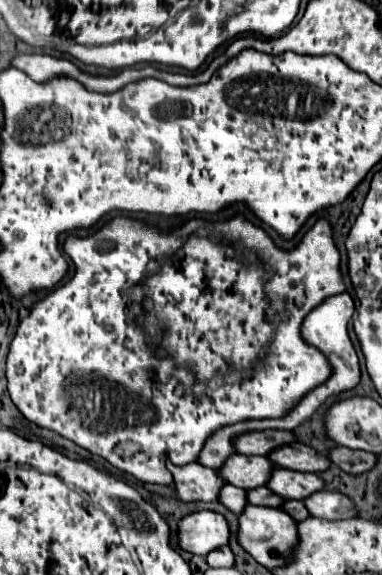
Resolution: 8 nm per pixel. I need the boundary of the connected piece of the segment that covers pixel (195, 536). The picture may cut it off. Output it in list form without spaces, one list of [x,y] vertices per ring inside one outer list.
[[[198,511],[184,517],[178,525],[178,543],[182,549],[208,555],[210,551],[228,545],[230,525],[222,513]]]

